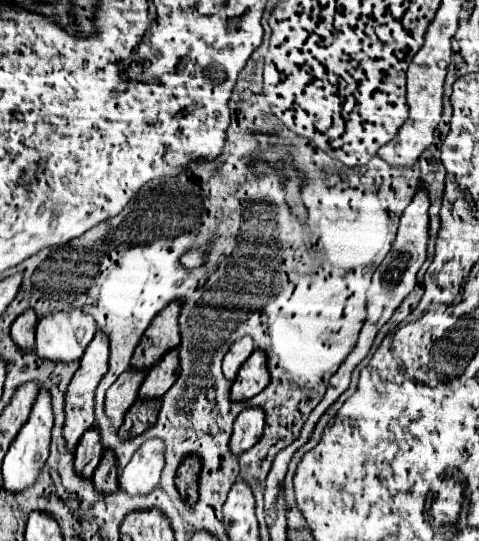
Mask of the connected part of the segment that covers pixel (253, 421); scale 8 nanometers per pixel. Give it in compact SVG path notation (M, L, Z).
M245 409L237 419L235 419L235 425L233 425L233 437L231 437L231 443L229 443L229 449L233 455L241 455L245 451L249 451L259 439L261 439L261 433L263 433L263 411L261 409Z

